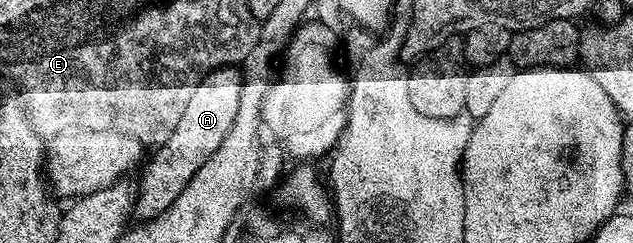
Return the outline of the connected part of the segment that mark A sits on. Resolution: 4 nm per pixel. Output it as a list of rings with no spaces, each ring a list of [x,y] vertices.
[[[230,66],[211,70],[198,84],[198,88],[194,88],[186,109],[178,119],[178,128],[170,132],[170,140],[155,147],[153,154],[156,155],[152,159],[149,157],[139,171],[140,186],[138,182],[134,214],[141,223],[150,222],[169,210],[174,200],[182,196],[182,188],[190,184],[194,172],[198,172],[198,168],[202,168],[202,164],[206,164],[206,160],[210,160],[210,156],[222,148],[222,140],[230,136],[234,120],[238,120],[238,106],[245,101],[244,93],[246,90],[242,85],[241,71]]]

